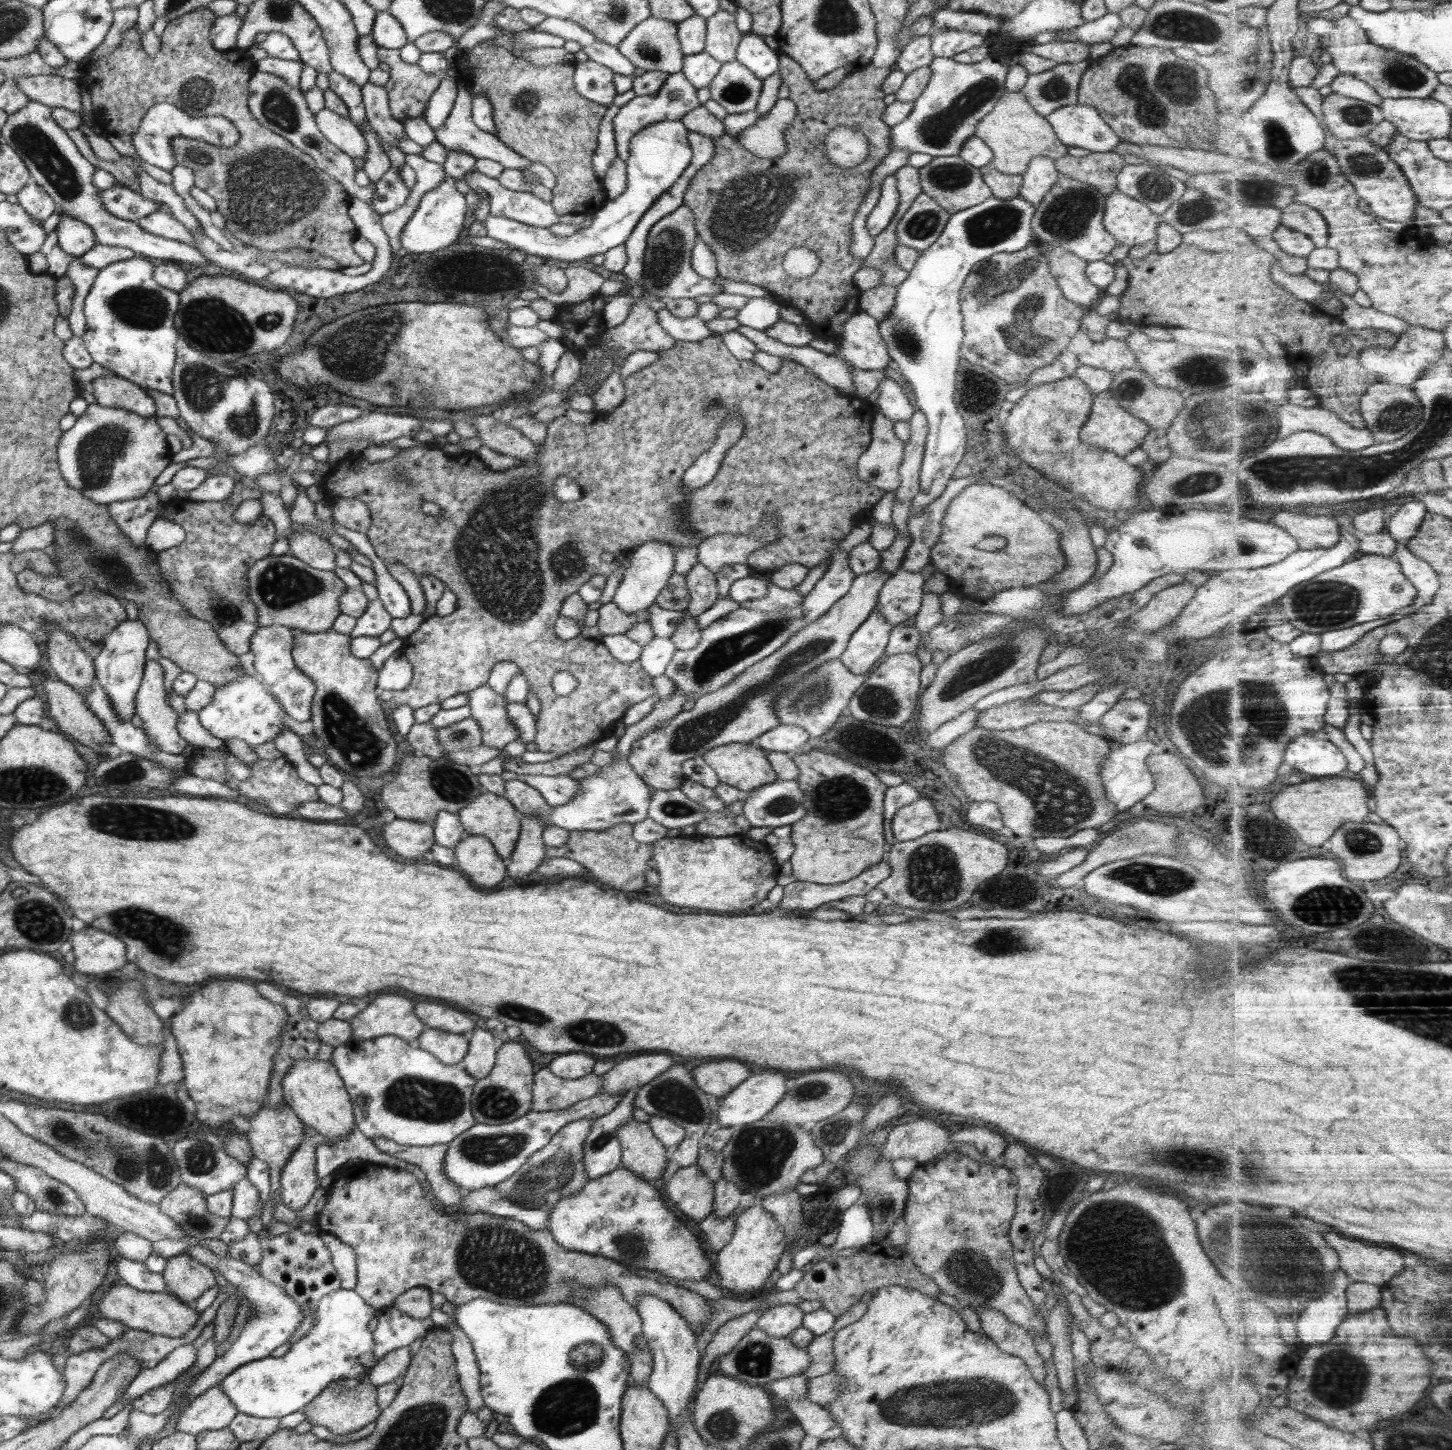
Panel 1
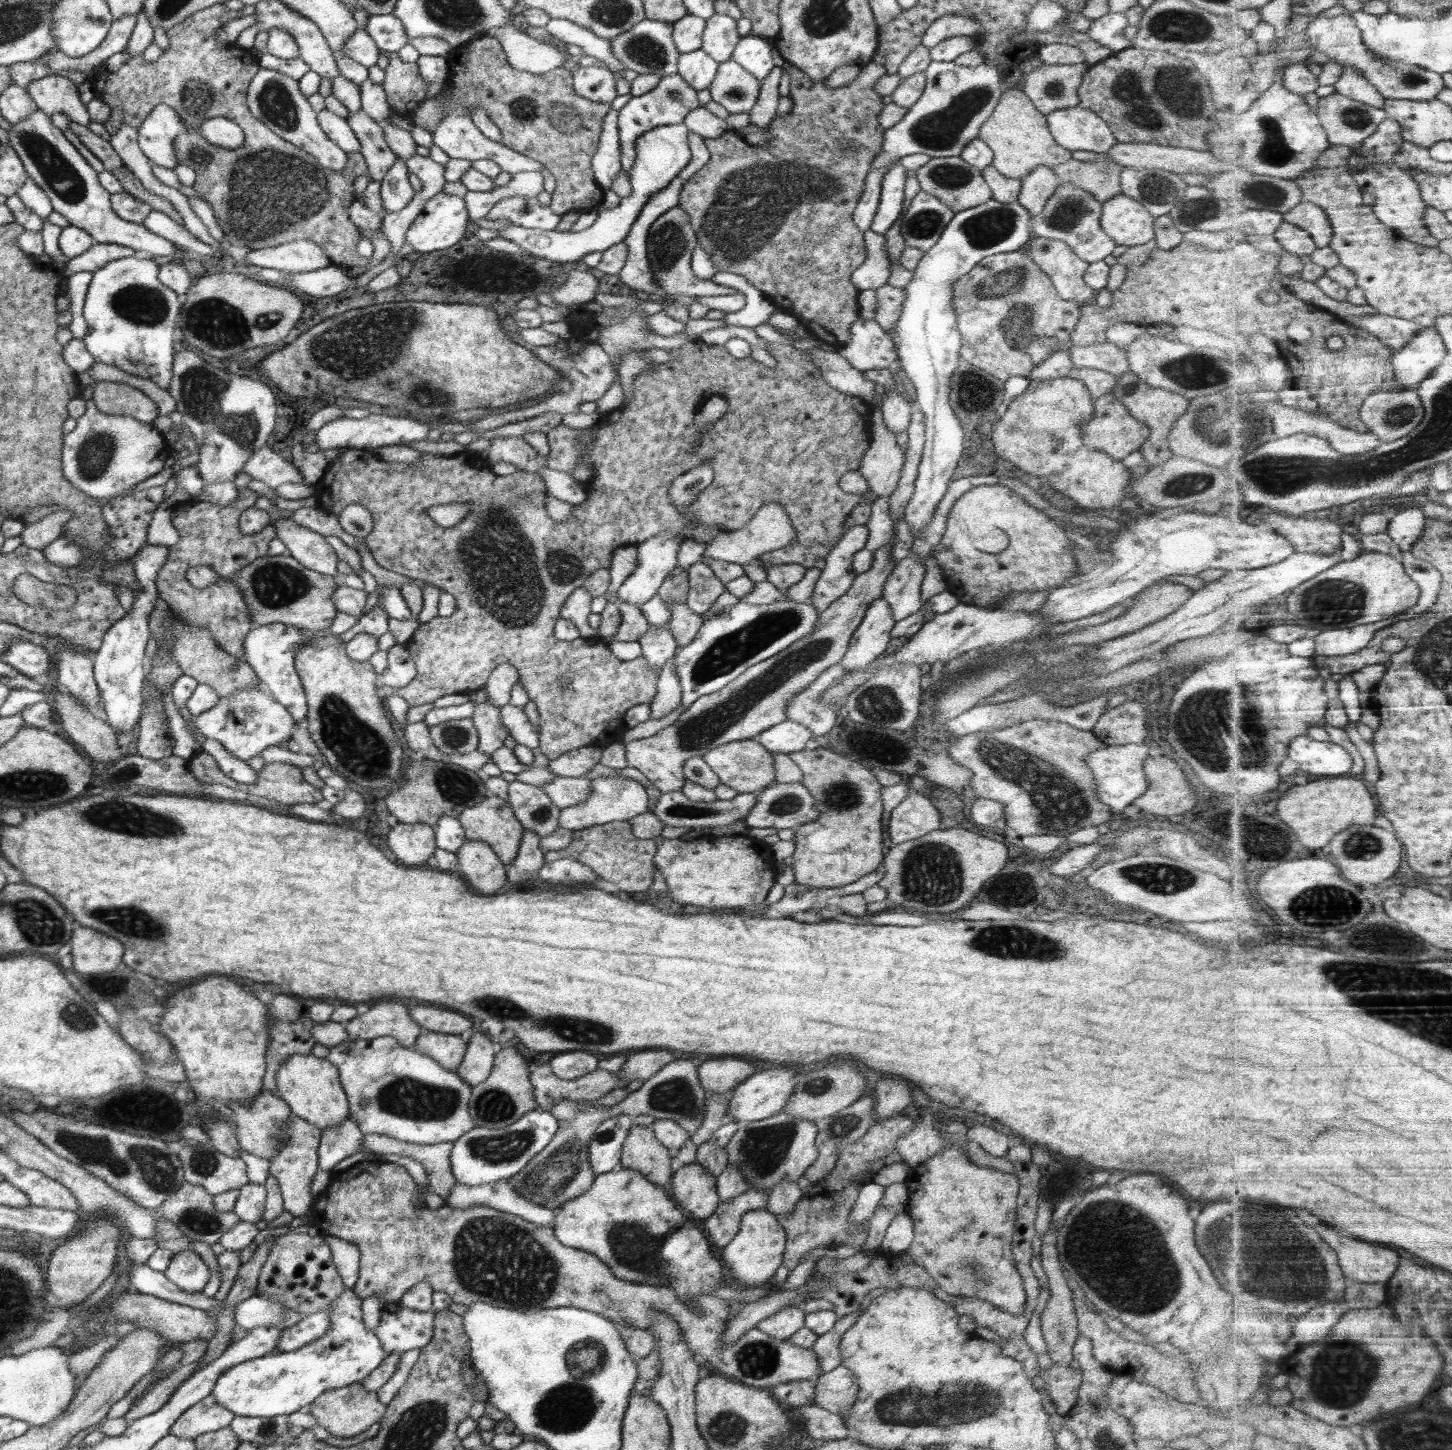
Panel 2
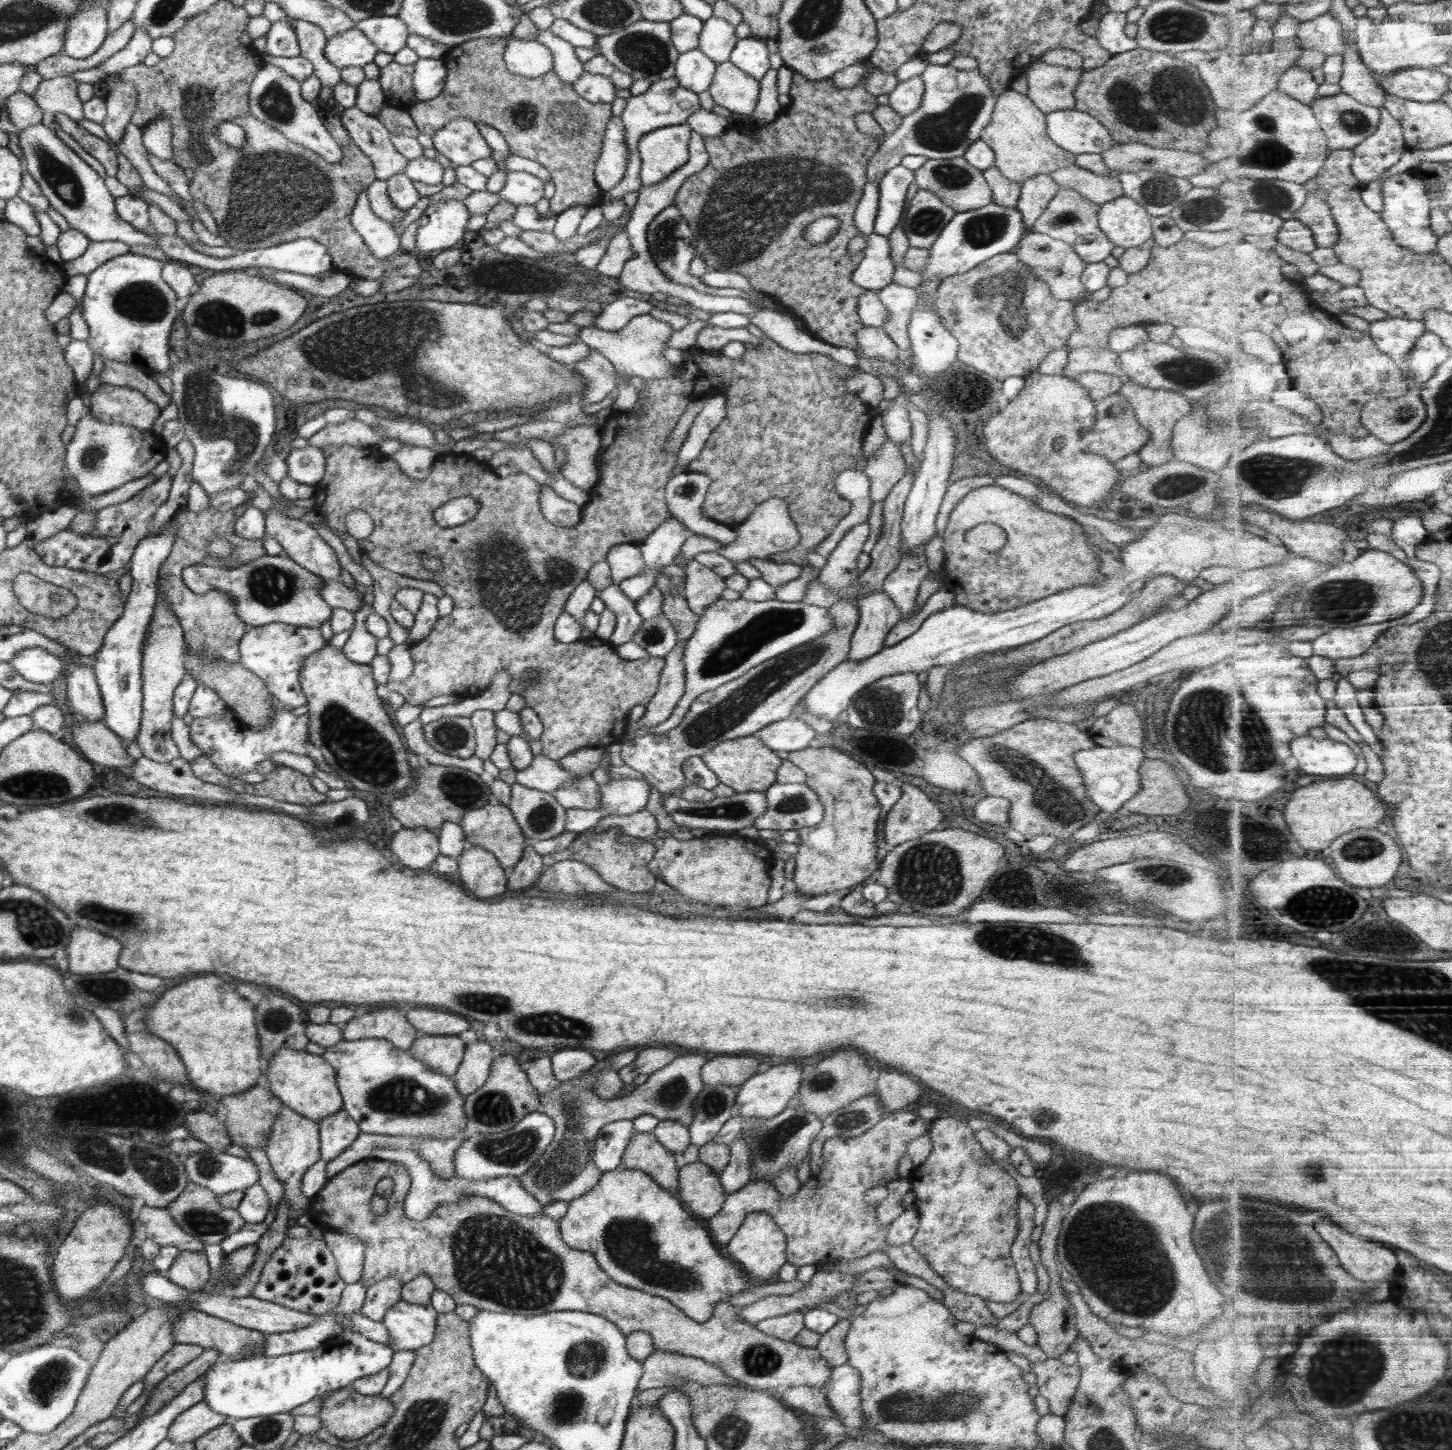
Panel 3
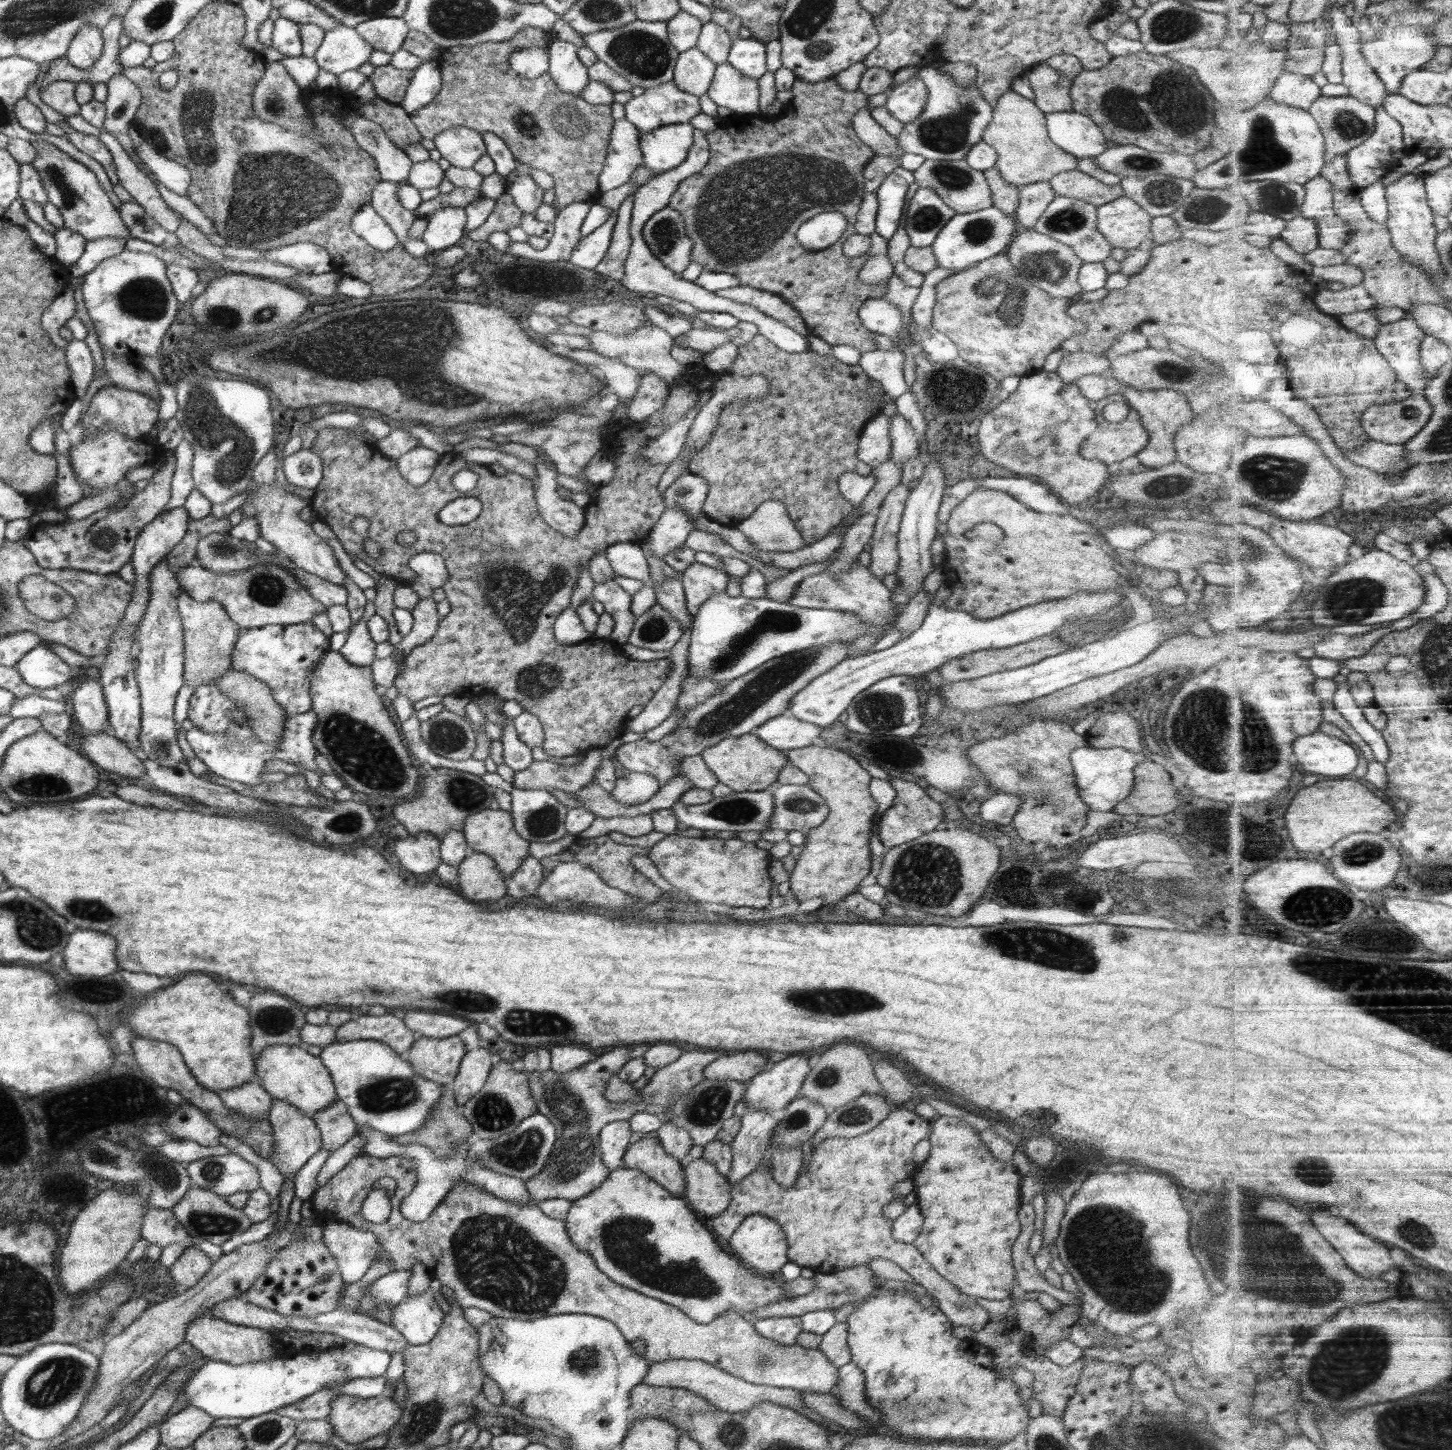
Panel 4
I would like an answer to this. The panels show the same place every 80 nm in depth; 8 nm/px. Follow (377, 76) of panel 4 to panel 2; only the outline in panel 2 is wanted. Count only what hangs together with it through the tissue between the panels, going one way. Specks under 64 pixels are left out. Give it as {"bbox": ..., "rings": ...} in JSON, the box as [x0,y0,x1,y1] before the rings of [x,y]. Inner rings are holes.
{"bbox":[381,51,429,116],"rings":[[[382,51],[388,58],[385,79],[381,82],[391,110],[399,115],[411,116],[416,107],[427,98],[429,84],[418,72],[417,63],[403,62],[398,52]]]}

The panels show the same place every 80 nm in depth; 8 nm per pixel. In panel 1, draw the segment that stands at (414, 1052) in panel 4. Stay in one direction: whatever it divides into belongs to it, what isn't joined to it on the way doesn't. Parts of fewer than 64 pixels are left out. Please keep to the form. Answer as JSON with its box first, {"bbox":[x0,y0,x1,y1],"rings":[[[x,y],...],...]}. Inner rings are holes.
{"bbox":[415,1025,469,1066],"rings":[[[425,1025],[415,1045],[433,1054],[446,1066],[459,1064],[469,1049],[469,1041],[464,1039],[462,1033],[450,1033],[430,1028],[428,1025]]]}

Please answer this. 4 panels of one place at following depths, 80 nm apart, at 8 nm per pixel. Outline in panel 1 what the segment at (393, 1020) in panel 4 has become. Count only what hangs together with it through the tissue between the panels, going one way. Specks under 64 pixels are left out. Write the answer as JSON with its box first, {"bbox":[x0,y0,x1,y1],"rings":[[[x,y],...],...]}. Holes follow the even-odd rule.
{"bbox":[351,992,425,1043],"rings":[[[392,992],[382,993],[351,1019],[352,1038],[359,1041],[395,1034],[415,1043],[425,1024],[414,1013],[415,1004]]]}

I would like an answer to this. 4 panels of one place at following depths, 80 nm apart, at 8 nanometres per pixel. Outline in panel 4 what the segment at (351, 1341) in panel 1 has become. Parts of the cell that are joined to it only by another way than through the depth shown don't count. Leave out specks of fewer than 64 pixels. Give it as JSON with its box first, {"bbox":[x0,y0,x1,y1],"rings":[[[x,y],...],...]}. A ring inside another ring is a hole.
{"bbox":[179,1344,391,1419],"rings":[[[363,1344],[348,1353],[300,1352],[278,1356],[272,1361],[260,1361],[232,1366],[218,1360],[209,1360],[198,1368],[186,1382],[179,1399],[187,1400],[189,1406],[208,1413],[214,1419],[246,1418],[275,1412],[277,1408],[298,1402],[318,1390],[330,1389],[330,1384],[346,1384],[356,1378],[378,1378],[387,1372],[391,1361],[388,1352],[374,1350]]]}

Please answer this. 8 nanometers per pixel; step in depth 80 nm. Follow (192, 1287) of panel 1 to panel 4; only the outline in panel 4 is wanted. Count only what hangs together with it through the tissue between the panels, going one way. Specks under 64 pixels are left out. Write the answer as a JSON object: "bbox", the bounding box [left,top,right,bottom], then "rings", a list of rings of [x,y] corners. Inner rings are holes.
{"bbox":[168,1247,213,1289],"rings":[[[186,1247],[177,1261],[168,1268],[169,1280],[181,1289],[194,1286],[210,1270],[213,1262],[198,1247]]]}

